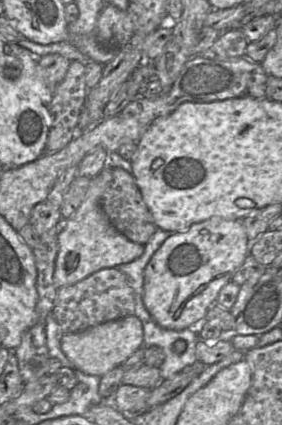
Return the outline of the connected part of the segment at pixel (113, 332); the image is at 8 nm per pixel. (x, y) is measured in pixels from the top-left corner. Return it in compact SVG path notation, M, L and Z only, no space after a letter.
M135 315L108 321L87 330L64 334L61 349L77 370L102 377L121 366L132 354L144 346L142 322Z

